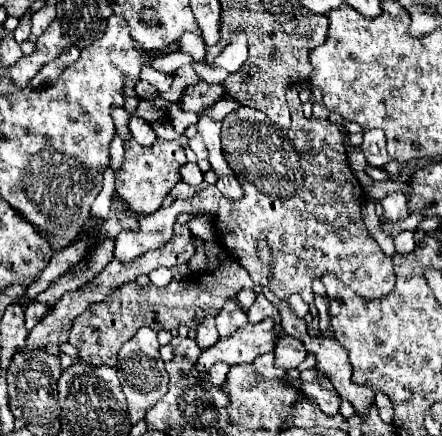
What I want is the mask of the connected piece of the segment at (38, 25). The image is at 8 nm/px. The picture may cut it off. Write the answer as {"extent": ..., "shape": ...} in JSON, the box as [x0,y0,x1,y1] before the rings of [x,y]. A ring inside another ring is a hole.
{"extent":[32,6,56,36],"shape":[[[44,6],[38,12],[34,12],[32,14],[32,34],[40,36],[50,26],[50,22],[54,20],[54,16],[56,16],[54,6]]]}

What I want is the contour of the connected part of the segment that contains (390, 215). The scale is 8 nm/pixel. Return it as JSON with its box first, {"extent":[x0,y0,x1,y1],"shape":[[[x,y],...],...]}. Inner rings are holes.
{"extent":[380,192,408,222],"shape":[[[390,192],[386,198],[380,200],[382,208],[384,208],[384,216],[392,222],[398,222],[402,218],[408,216],[408,210],[406,210],[406,196],[404,192]]]}

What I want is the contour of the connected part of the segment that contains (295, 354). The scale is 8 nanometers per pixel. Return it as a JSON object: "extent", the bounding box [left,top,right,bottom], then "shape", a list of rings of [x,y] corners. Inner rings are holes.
{"extent":[274,334,306,370],"shape":[[[280,334],[280,338],[278,338],[274,354],[276,354],[276,366],[280,366],[284,370],[298,366],[306,358],[304,346],[298,340],[292,340],[290,336],[284,336],[284,334]]]}

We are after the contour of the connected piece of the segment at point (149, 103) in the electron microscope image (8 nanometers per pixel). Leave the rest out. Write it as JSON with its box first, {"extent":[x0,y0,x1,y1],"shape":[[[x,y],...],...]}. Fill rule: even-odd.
{"extent":[134,98,166,122],"shape":[[[162,98],[140,100],[140,104],[138,104],[138,108],[134,110],[134,114],[146,118],[148,122],[158,120],[158,118],[162,118],[162,116],[166,114],[166,100],[162,100]]]}

